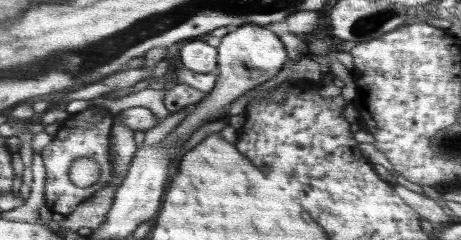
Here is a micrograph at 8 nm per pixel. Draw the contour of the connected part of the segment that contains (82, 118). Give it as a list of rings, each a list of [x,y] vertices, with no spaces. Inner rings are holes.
[[[95,105],[90,109],[69,116],[62,122],[61,128],[58,129],[58,133],[54,136],[52,142],[40,152],[46,170],[45,206],[52,213],[69,215],[73,210],[76,210],[79,204],[86,202],[95,192],[108,186],[115,179],[117,174],[115,174],[115,168],[110,162],[110,137],[113,118],[114,116],[110,115],[105,108]],[[79,158],[94,160],[99,164],[101,170],[98,180],[88,188],[76,186],[69,177],[72,163]]]

